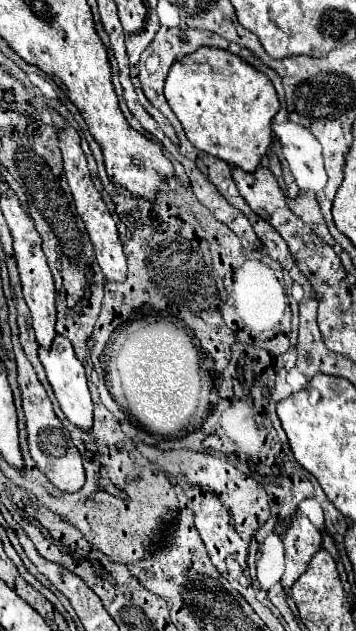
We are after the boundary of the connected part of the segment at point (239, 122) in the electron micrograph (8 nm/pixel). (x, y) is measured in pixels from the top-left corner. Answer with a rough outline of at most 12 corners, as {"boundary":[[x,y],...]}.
{"boundary":[[227,50],[175,62],[165,98],[189,142],[253,172],[277,92]]}

